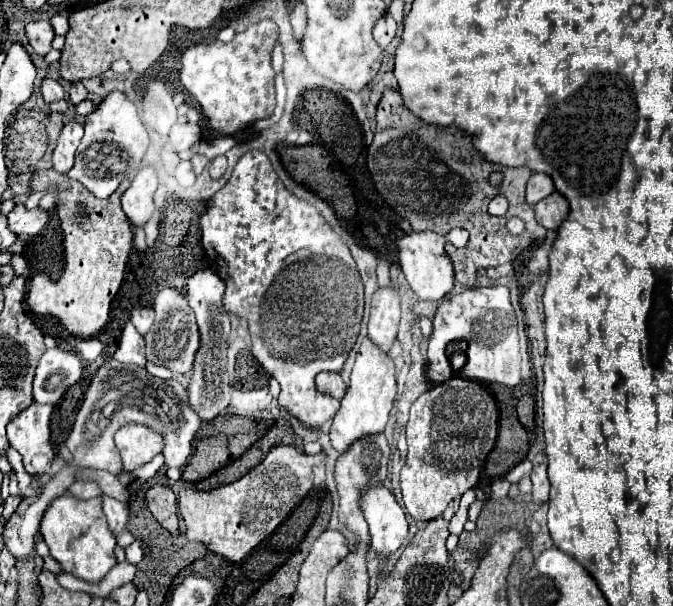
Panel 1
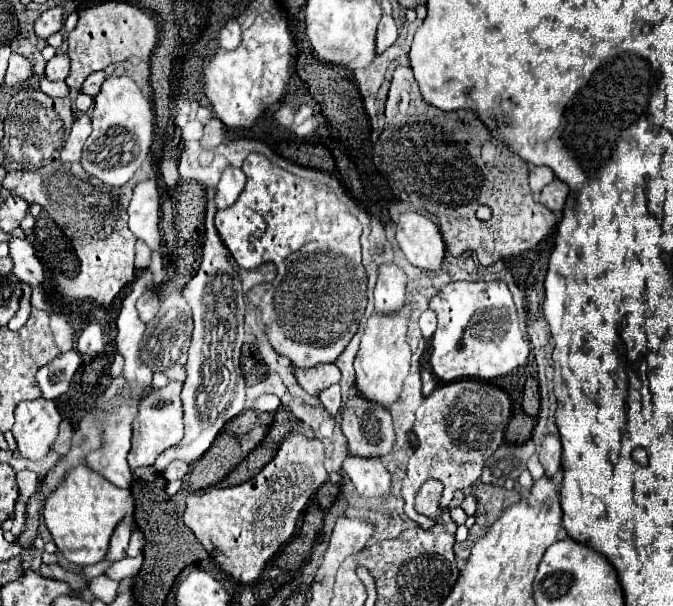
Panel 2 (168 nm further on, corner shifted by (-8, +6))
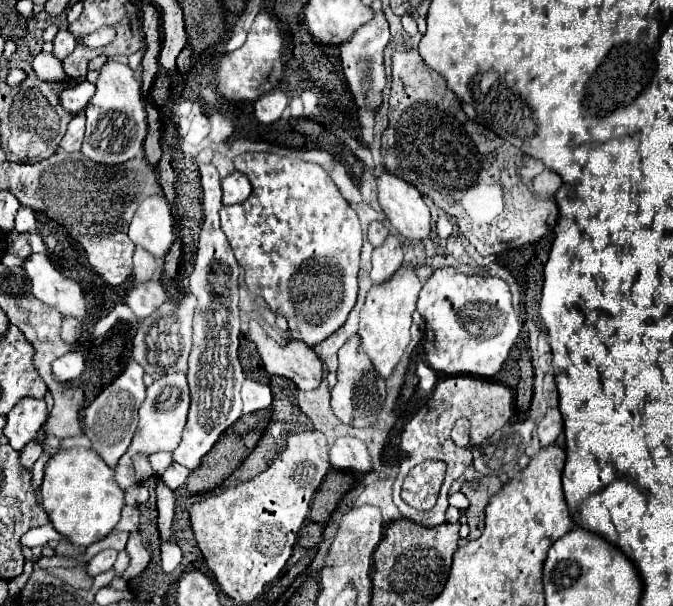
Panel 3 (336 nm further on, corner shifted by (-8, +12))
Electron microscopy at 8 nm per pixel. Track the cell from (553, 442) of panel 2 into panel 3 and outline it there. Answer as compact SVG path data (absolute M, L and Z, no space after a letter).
M548 408L546 416L538 422L536 434L540 438L540 446L548 448L552 444L556 444L558 436L564 432L564 422L562 422L562 414L558 408Z

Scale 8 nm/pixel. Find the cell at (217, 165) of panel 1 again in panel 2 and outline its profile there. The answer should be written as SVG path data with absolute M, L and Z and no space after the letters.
M228 166L216 186L216 206L222 210L222 208L228 208L232 206L238 196L242 194L246 186L246 176L240 168L234 168L234 166Z

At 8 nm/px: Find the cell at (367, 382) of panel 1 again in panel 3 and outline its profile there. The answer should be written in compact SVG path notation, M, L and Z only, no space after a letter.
M400 268L386 284L372 286L360 314L360 330L358 336L362 340L362 348L366 356L372 360L374 370L388 378L394 372L394 366L400 362L408 342L410 342L410 326L412 326L412 312L416 310L418 294L420 294L420 280L414 268Z

